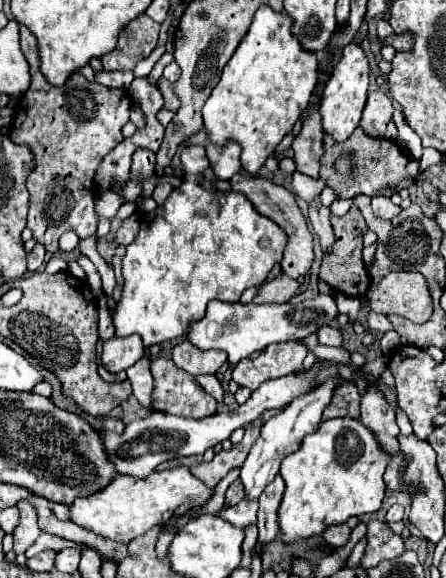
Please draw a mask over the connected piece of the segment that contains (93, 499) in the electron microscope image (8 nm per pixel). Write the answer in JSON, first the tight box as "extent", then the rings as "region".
{"extent":[68,467,212,543],"region":[[[172,467],[166,471],[156,471],[152,473],[152,477],[144,481],[136,477],[116,475],[104,489],[92,495],[76,497],[68,509],[70,509],[70,521],[80,525],[82,529],[94,531],[104,539],[128,543],[132,541],[132,537],[144,533],[144,529],[150,529],[160,521],[168,521],[178,505],[194,503],[196,507],[200,507],[210,499],[210,495],[212,489],[196,481],[196,477],[192,477],[188,467]]]}

